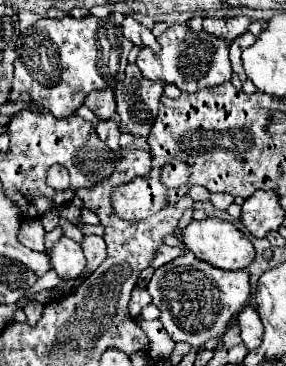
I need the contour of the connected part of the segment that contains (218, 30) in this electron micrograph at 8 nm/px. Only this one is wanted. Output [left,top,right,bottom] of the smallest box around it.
[203,17,251,43]

